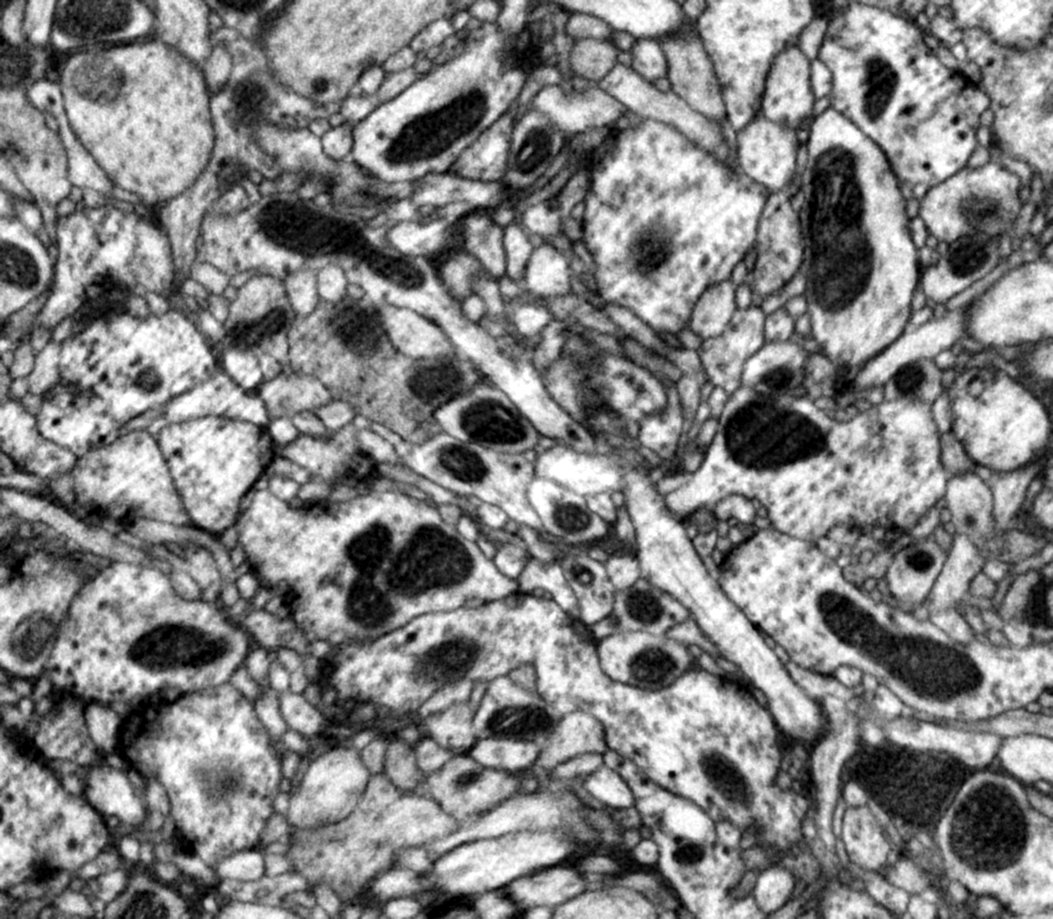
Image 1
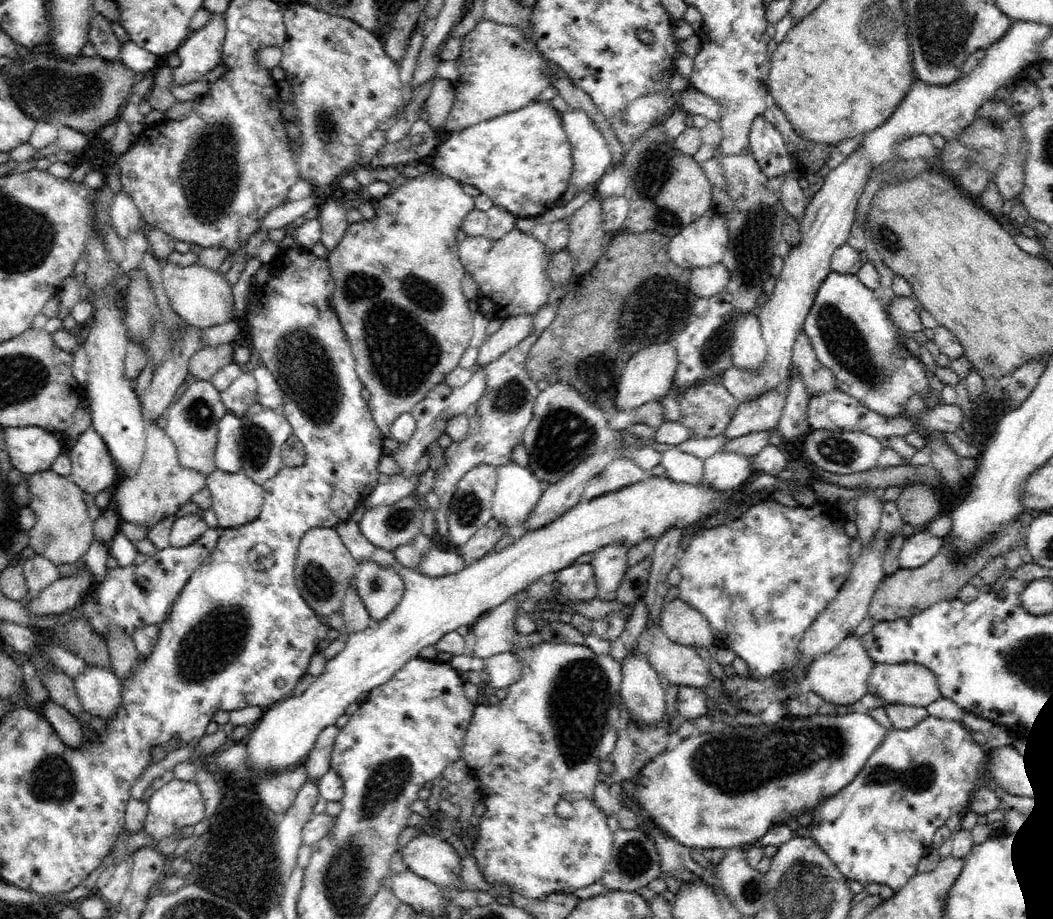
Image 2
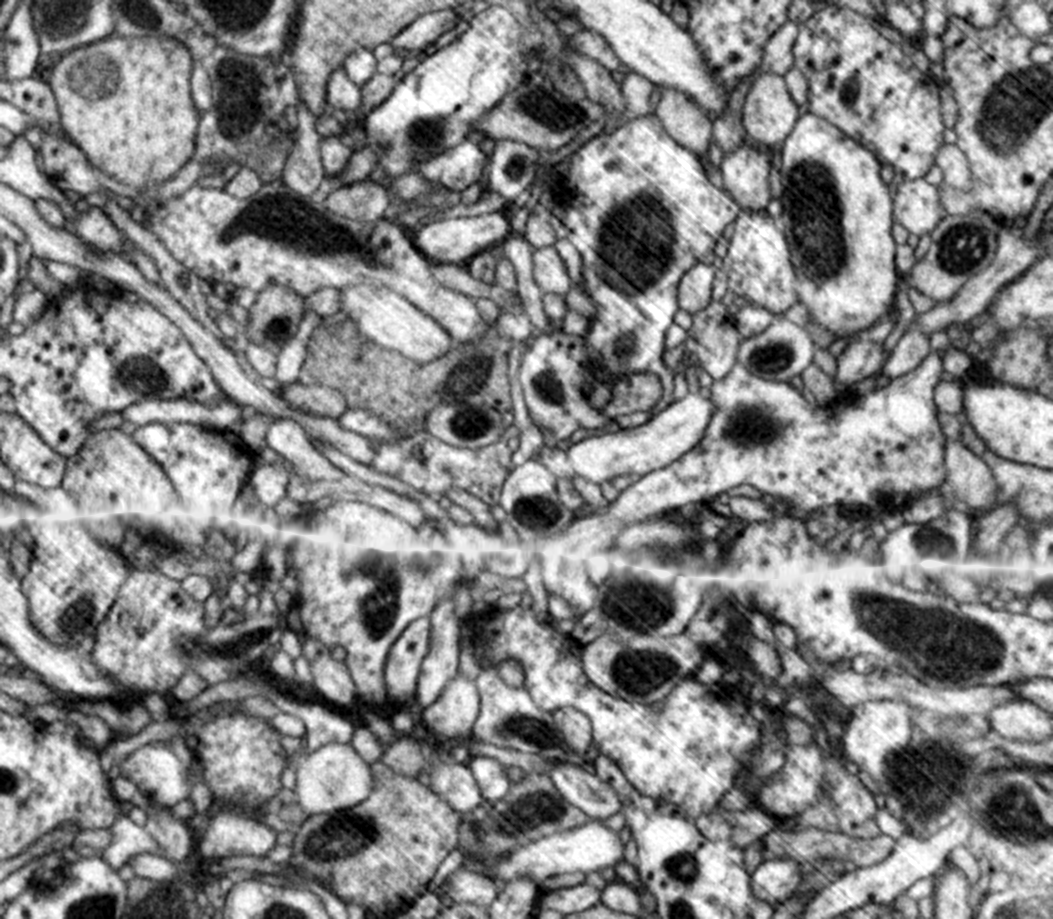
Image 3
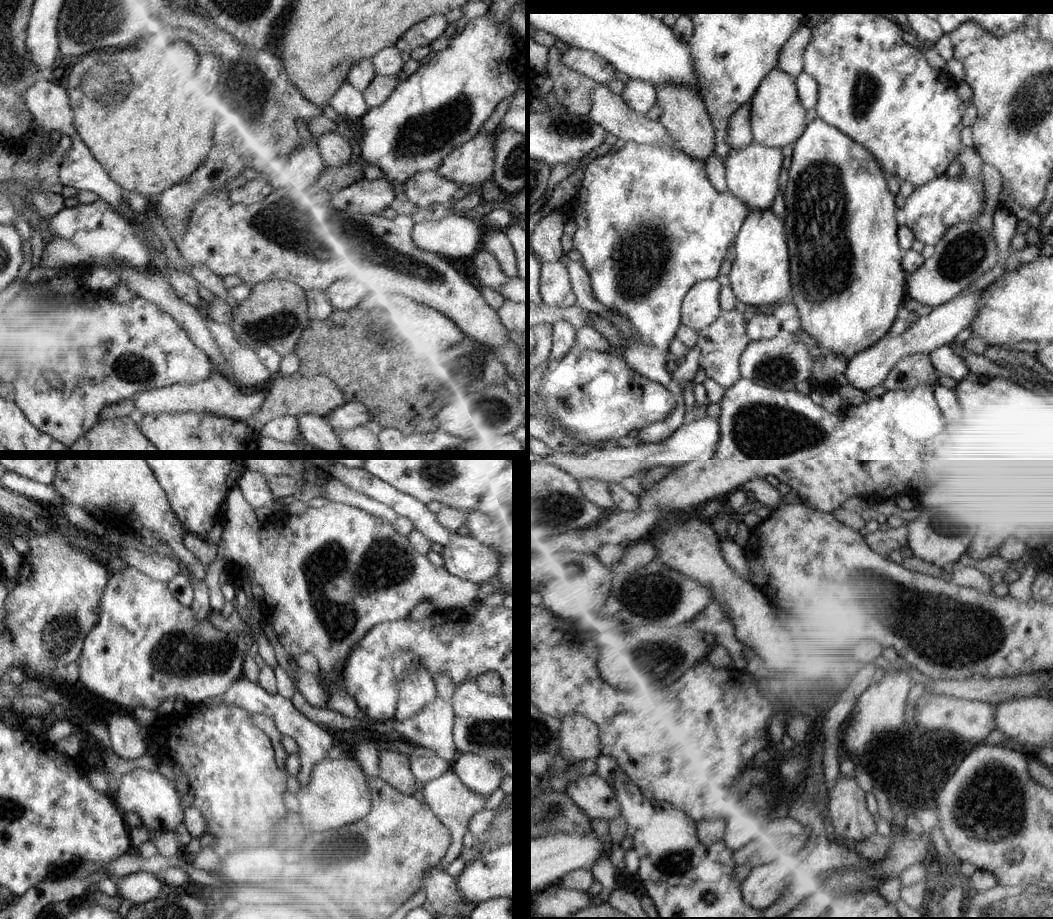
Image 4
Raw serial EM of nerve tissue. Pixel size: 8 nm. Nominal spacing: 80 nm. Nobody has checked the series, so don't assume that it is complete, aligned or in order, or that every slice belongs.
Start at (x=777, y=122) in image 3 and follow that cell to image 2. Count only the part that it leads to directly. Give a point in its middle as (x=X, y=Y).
(x=908, y=683)

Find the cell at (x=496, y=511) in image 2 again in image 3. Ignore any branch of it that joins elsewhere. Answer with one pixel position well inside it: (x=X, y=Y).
(x=639, y=451)

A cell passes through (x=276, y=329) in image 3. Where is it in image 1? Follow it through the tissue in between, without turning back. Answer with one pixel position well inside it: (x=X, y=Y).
(x=259, y=320)

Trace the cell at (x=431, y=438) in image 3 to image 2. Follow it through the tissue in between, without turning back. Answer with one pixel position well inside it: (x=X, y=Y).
(x=504, y=411)

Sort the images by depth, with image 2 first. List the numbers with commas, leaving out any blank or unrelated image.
2, 1, 4, 3

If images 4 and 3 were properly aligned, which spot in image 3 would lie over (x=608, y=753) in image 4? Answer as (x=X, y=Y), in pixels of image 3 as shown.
(x=602, y=752)

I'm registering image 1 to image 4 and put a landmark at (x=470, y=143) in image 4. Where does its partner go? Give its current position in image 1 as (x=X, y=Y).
(x=480, y=142)

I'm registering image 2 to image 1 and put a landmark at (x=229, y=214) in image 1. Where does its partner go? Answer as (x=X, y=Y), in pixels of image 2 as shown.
(x=766, y=159)

